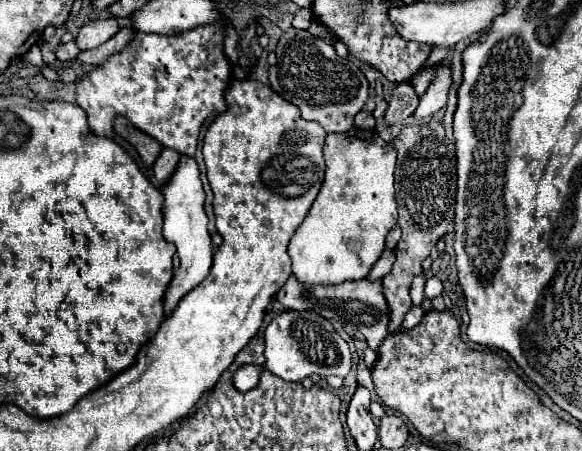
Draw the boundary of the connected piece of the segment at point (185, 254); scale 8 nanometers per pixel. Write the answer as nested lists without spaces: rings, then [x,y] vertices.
[[[188,156],[180,158],[176,172],[168,180],[168,184],[162,186],[162,194],[164,194],[164,238],[176,244],[180,258],[180,266],[174,270],[174,276],[164,294],[164,316],[170,316],[172,308],[178,306],[180,298],[184,298],[184,294],[196,288],[202,280],[206,280],[212,266],[212,240],[206,228],[208,218],[204,212],[206,194],[202,190],[200,170],[194,158]]]

